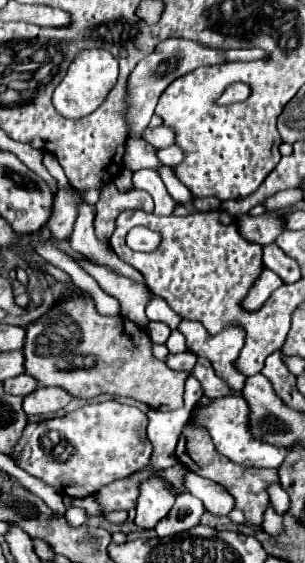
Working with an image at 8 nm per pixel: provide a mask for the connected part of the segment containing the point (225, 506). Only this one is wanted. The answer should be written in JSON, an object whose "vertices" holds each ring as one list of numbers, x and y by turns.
{"vertices":[[184,467,184,487,198,499,202,499,204,507,214,515,228,515,234,509,234,499,222,489,218,483,196,475,194,471]]}

